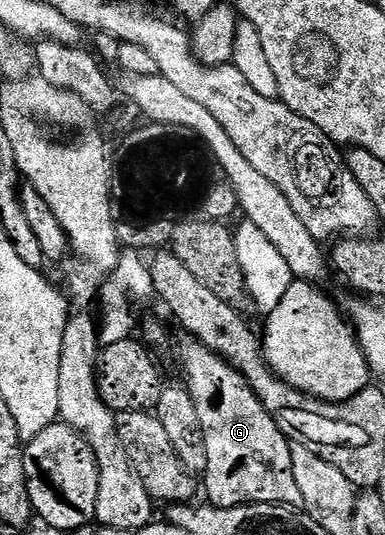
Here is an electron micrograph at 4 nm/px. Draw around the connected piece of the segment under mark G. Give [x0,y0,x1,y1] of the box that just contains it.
[177,335,300,509]

